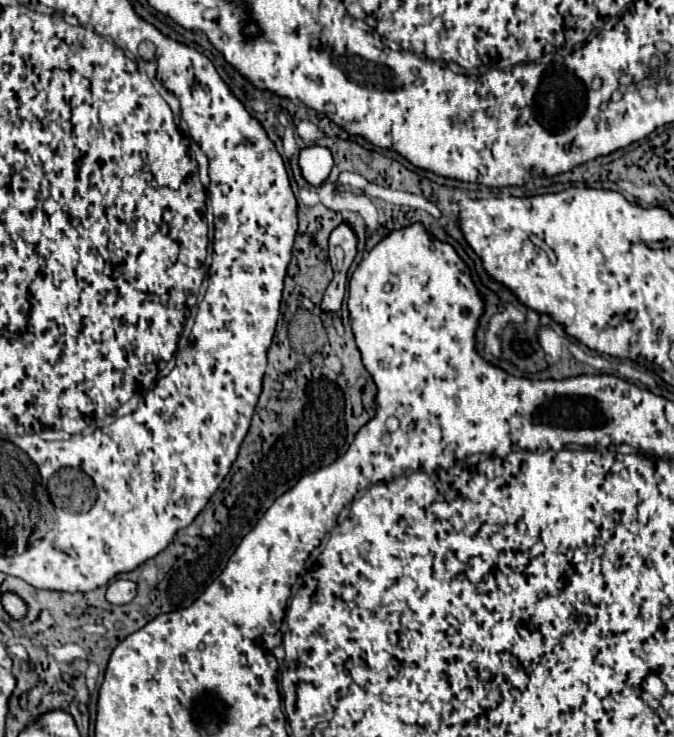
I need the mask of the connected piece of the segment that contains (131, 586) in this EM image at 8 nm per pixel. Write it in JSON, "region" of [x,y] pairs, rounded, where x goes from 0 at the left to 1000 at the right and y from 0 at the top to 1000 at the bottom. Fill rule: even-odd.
{"region":[[[172,786],[160,794],[157,799],[157,813],[166,818],[166,821],[184,821],[184,818],[193,818],[199,810],[202,810],[202,791],[193,788],[193,786]]]}

